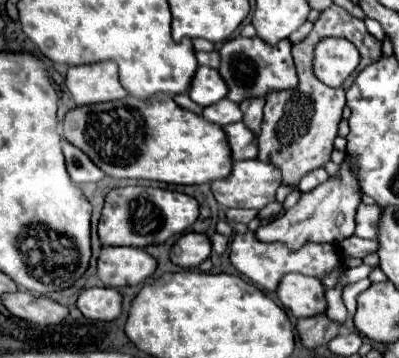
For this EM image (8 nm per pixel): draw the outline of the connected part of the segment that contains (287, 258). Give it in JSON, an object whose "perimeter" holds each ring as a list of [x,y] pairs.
{"perimeter":[[[247,232],[247,234],[237,234],[233,238],[233,242],[231,242],[231,262],[243,276],[253,280],[257,286],[261,286],[269,292],[275,292],[285,274],[299,272],[299,274],[321,278],[323,274],[335,270],[341,264],[341,258],[337,256],[337,250],[335,250],[333,244],[313,244],[313,242],[309,242],[301,250],[291,252],[281,242],[265,244],[265,242],[255,240],[253,232]]]}

